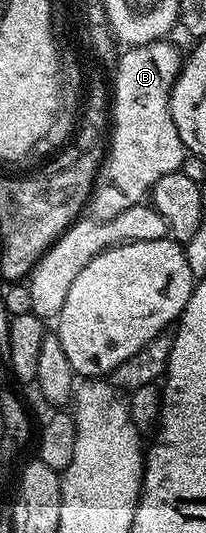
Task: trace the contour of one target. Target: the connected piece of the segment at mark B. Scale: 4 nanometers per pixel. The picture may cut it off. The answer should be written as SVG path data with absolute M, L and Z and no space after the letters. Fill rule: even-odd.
M163 39L147 45L127 48L117 59L112 69L112 132L108 137L108 152L102 160L94 180L94 190L90 192L88 213L95 221L114 219L128 207L143 204L148 194L164 175L172 175L181 170L187 157L186 148L172 123L170 110L170 88L182 70L183 54L173 45L173 40Z

